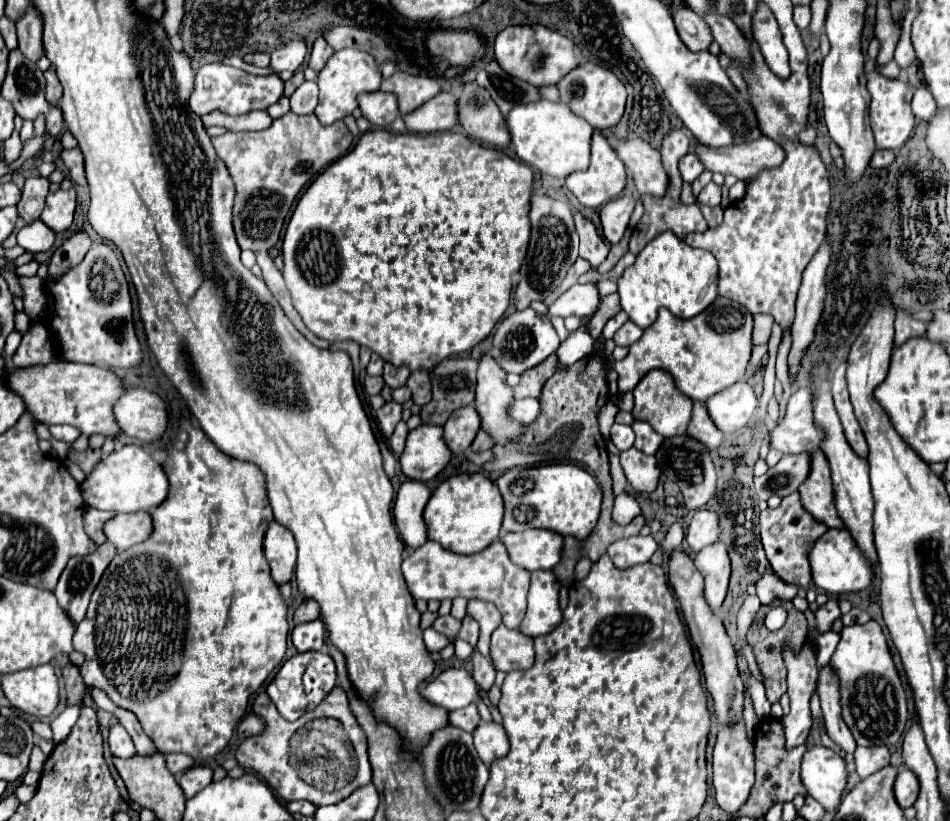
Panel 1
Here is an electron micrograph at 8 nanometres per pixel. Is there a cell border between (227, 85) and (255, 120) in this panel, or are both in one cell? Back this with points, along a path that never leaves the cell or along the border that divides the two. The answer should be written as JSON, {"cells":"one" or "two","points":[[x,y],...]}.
{"cells":"two","points":[[201,116],[213,112],[222,112],[226,115],[237,116],[247,114],[255,110],[268,110]]}

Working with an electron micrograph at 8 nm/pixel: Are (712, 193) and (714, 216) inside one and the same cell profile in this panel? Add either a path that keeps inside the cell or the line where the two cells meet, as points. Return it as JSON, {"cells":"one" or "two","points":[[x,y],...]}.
{"cells":"two","points":[[699,204],[709,205],[710,207],[721,206]]}

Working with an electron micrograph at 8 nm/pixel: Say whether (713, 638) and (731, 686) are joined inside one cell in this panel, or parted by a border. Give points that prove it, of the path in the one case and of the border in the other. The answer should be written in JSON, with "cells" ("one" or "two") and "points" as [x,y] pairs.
{"cells":"one","points":[[716,664]]}

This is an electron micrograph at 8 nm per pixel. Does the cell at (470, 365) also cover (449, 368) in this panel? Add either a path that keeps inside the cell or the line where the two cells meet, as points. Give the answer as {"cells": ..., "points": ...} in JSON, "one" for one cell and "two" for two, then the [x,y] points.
{"cells":"one","points":[[460,367]]}

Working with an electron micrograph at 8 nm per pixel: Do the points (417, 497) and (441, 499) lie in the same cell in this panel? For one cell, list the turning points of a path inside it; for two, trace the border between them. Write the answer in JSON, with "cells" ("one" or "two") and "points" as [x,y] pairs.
{"cells":"two","points":[[429,540],[423,514],[433,490]]}

